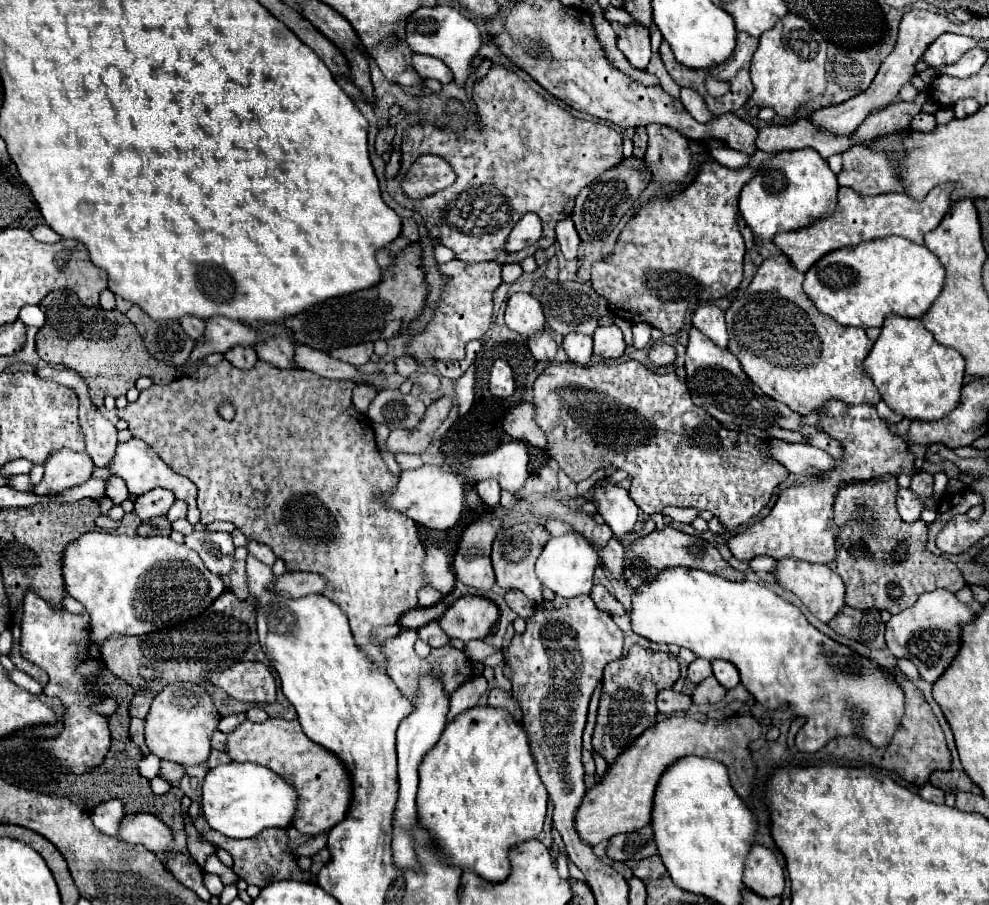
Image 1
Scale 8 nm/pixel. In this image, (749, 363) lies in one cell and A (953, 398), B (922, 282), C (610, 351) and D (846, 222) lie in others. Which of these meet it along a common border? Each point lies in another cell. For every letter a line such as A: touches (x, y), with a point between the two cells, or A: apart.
A: touches (867, 374)
B: touches (823, 312)
C: apart
D: touches (793, 264)

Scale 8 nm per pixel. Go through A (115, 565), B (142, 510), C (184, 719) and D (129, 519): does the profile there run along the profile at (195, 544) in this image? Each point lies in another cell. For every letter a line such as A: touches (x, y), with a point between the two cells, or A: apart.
A: touches (202, 560)
B: apart
C: apart
D: apart

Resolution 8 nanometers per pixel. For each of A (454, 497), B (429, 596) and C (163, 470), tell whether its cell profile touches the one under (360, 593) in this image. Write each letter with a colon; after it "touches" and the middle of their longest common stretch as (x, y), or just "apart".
A: touches (396, 509)
B: touches (417, 595)
C: touches (173, 470)

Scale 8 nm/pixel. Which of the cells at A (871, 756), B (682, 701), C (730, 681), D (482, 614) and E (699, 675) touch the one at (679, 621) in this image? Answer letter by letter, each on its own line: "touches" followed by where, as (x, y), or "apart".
A: touches (895, 731)
B: apart
C: touches (731, 664)
D: apart
E: touches (704, 658)

